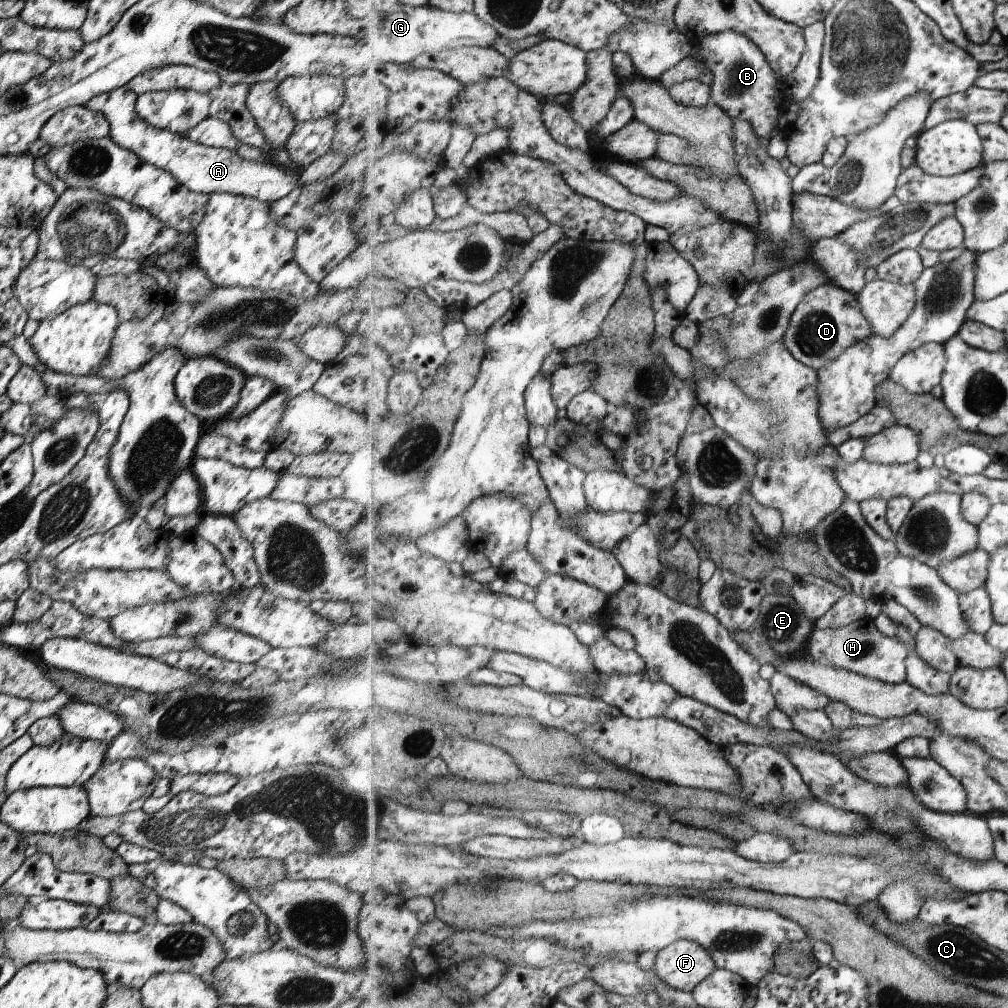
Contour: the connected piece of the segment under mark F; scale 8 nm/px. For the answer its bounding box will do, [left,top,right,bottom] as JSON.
[654,939,717,992]

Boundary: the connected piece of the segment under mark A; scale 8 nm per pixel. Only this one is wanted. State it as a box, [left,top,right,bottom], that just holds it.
[84,85,300,203]

